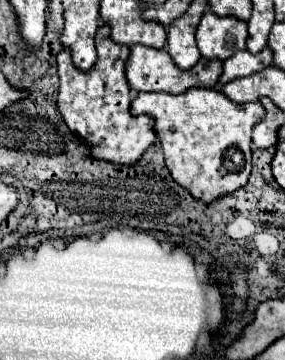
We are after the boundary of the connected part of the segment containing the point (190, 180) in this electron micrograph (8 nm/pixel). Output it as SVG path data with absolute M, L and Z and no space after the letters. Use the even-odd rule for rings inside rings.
M191 88L183 94L137 94L131 104L133 114L149 114L155 118L155 132L161 140L165 152L165 164L173 180L187 188L193 198L203 202L213 202L225 194L231 194L247 184L251 174L251 130L265 116L261 102L235 104L221 90L213 88Z

